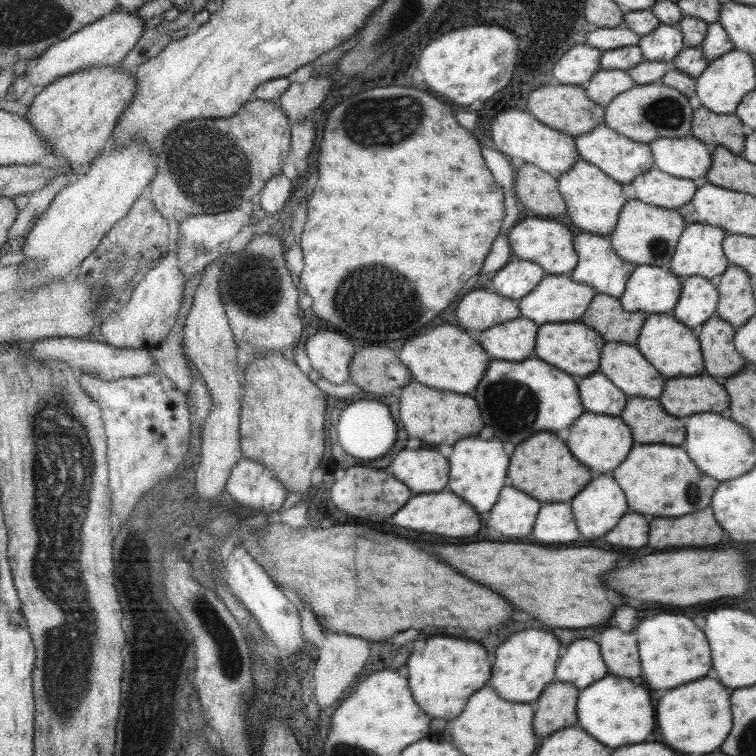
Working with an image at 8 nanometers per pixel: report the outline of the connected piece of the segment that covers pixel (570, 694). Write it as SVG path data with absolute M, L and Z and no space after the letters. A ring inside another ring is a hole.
M565 682L546 684L536 700L537 708L533 716L535 734L549 736L555 730L575 724L575 700L579 691L580 689Z

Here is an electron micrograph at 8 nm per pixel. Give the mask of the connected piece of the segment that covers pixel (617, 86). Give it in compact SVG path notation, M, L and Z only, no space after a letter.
M601 69L584 85L587 98L605 108L612 98L622 94L634 85L630 75L623 70L605 71Z

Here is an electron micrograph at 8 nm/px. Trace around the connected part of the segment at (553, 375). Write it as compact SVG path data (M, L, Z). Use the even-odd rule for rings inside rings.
M537 358L523 362L493 360L487 366L483 380L475 388L475 400L479 404L485 426L491 426L495 430L493 436L505 444L507 454L511 454L513 446L529 438L533 432L563 430L571 426L585 411L577 394L575 378L571 380L570 374L565 374Z

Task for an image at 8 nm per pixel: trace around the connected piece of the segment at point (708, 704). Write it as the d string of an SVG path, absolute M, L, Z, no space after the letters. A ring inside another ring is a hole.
M701 678L689 684L671 688L655 706L655 718L661 740L679 752L685 754L709 754L715 752L725 736L731 730L731 712L729 712L729 694L733 690L725 688L717 680Z

